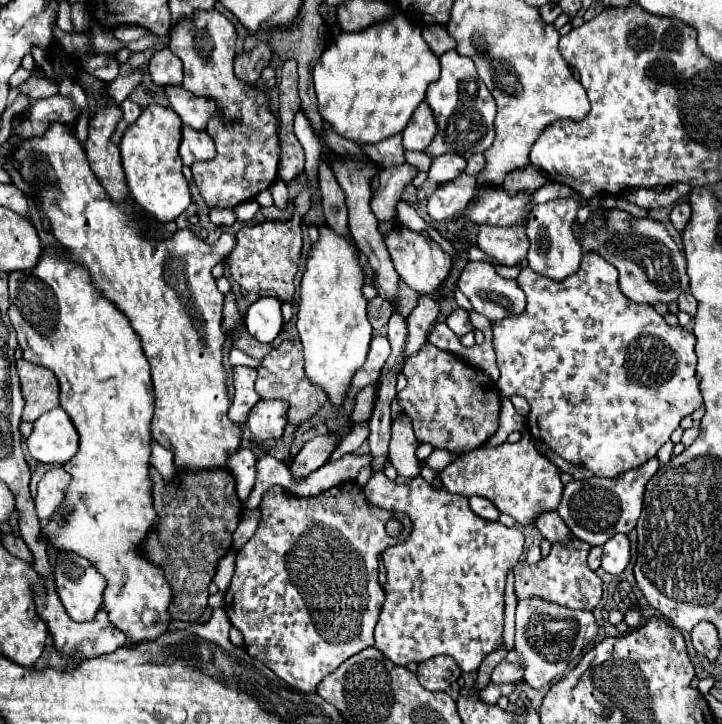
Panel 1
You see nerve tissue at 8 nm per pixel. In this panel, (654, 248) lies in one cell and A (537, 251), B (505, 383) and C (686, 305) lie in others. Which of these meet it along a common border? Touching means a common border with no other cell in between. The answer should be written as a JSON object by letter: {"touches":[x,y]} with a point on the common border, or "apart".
{"A":{"touches":[578,241]},"B":{"touches":[617,279]},"C":{"touches":[680,294]}}

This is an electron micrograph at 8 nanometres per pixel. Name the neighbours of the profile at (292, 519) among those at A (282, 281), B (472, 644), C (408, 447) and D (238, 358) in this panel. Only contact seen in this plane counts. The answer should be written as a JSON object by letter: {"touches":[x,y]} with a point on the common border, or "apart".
{"A":"apart","B":{"touches":[394,511]},"C":"apart","D":"apart"}

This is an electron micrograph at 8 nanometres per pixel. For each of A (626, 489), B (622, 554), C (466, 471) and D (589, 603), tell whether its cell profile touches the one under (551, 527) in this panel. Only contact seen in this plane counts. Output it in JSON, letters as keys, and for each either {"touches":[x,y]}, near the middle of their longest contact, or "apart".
{"A":{"touches":[564,522]},"B":"apart","C":{"touches":[540,515]},"D":{"touches":[562,541]}}

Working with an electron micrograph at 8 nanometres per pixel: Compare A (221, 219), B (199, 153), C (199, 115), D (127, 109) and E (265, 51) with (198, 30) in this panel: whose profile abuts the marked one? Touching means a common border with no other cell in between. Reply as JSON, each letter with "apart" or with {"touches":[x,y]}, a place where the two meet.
{"A":{"touches":[222,208]},"B":{"touches":[214,147]},"C":{"touches":[205,98]},"D":"apart","E":{"touches":[237,75]}}

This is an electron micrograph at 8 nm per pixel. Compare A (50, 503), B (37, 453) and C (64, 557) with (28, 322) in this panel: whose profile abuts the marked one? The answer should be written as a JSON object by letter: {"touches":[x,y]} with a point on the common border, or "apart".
{"A":{"touches":[63,493]},"B":{"touches":[75,430]},"C":{"touches":[93,566]}}

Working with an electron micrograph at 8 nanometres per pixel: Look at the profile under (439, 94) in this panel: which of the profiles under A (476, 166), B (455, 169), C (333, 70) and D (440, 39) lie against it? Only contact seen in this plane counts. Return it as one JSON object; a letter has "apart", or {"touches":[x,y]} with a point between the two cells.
{"A":{"touches":[475,153]},"B":{"touches":[451,153]},"C":{"touches":[436,80]},"D":{"touches":[447,51]}}

